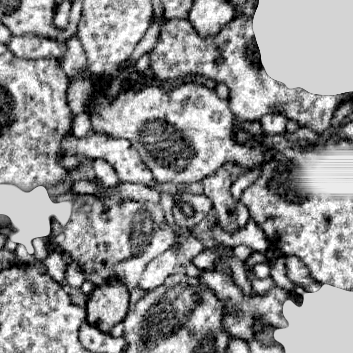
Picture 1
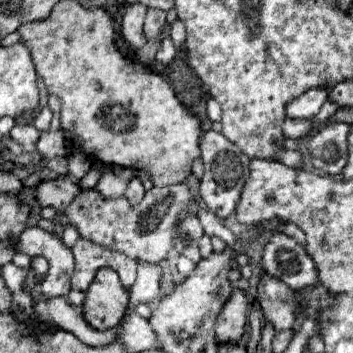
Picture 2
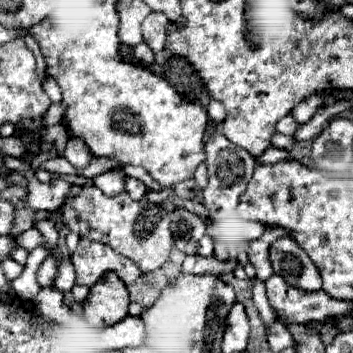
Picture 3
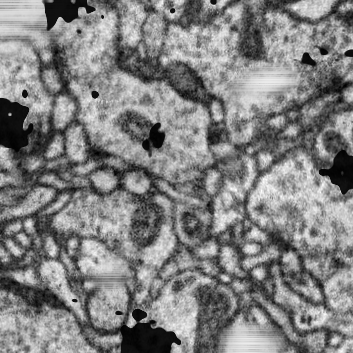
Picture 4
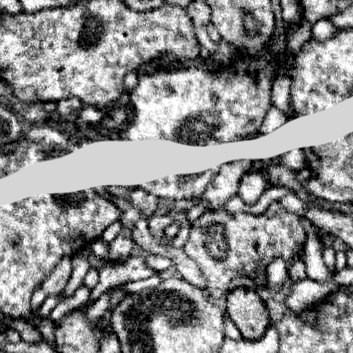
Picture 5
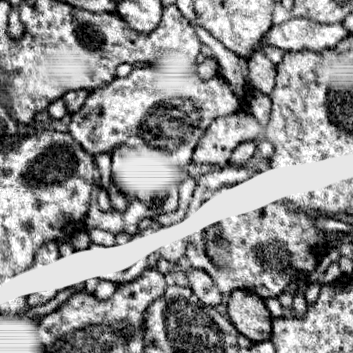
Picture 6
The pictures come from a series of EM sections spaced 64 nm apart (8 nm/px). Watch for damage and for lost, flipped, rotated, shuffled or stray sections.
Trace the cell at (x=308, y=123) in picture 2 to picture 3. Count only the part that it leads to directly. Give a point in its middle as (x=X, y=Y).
(x=288, y=126)

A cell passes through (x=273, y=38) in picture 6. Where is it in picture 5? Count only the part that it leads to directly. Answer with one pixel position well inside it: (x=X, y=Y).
(x=322, y=29)

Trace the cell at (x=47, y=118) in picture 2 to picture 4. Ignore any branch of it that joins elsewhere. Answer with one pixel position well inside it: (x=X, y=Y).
(x=63, y=115)

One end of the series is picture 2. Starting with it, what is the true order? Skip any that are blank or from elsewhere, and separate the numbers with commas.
2, 3, 4, 5, 1, 6

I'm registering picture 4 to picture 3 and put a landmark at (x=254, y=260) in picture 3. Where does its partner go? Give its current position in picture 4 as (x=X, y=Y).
(x=259, y=265)

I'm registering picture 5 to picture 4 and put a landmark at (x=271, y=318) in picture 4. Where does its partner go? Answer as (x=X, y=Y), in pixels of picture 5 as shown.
(x=79, y=323)

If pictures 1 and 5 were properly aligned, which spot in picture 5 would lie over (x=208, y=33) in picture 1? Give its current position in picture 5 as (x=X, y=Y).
(x=140, y=15)

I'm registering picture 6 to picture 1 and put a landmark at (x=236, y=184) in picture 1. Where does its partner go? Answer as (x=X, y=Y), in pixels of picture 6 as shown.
(x=109, y=164)

